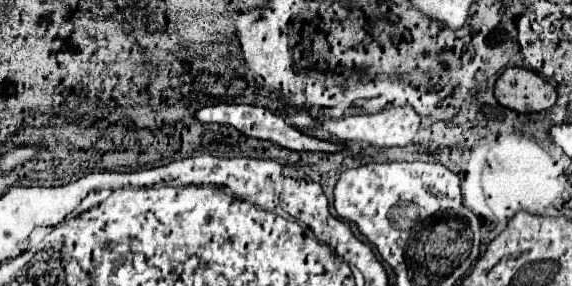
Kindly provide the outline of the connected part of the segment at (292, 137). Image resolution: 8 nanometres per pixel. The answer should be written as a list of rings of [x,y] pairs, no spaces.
[[[216,104],[216,106],[206,106],[202,110],[196,112],[196,118],[204,123],[216,123],[216,124],[230,124],[234,126],[236,130],[240,130],[242,134],[246,136],[252,136],[252,138],[258,138],[258,140],[270,140],[282,148],[288,148],[288,150],[306,150],[306,152],[340,152],[344,150],[346,146],[344,144],[334,144],[334,142],[328,142],[328,140],[320,140],[316,136],[308,136],[304,132],[300,132],[298,128],[294,126],[288,126],[284,122],[284,118],[272,114],[270,110],[266,108],[260,108],[260,106],[238,106],[238,104]]]

